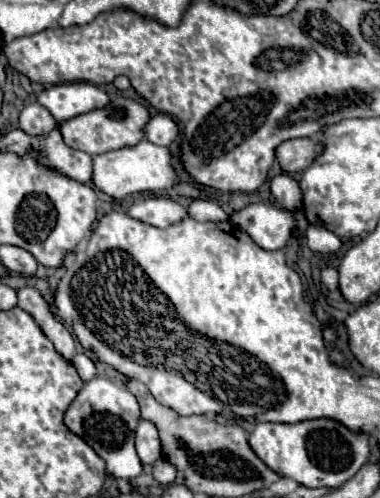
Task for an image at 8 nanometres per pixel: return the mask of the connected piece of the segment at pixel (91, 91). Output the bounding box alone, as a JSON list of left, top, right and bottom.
[36,82,110,122]

